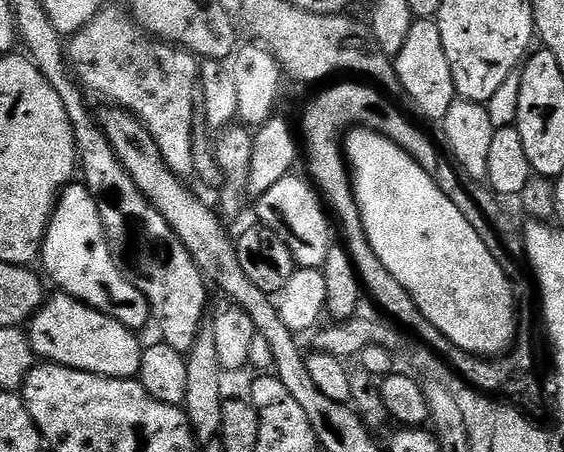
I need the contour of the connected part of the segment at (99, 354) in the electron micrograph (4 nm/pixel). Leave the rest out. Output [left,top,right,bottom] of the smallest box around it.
[27,292,143,381]

